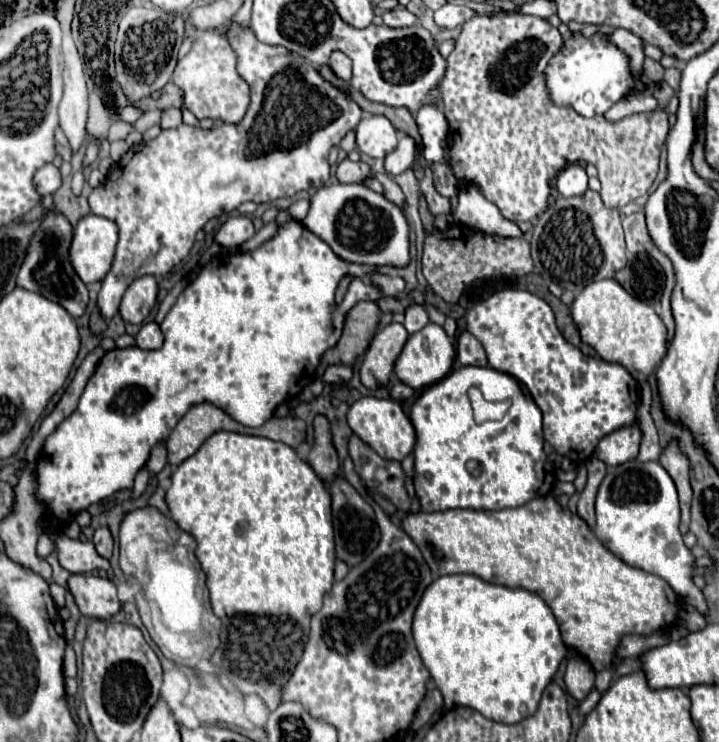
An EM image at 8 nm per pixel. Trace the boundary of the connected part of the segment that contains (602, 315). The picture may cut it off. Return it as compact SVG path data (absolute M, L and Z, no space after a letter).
M602 279L584 287L572 303L572 317L582 341L594 347L604 361L626 367L636 381L646 381L666 353L668 341L662 319L650 305L628 295L616 279Z

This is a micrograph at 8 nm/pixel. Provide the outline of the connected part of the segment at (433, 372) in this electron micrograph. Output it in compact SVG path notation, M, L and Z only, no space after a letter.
M428 323L424 329L420 329L408 337L406 345L402 347L402 351L394 363L394 373L404 385L408 385L412 389L424 389L428 385L434 385L436 381L444 379L450 373L452 363L454 363L452 341L448 339L446 331L440 325Z

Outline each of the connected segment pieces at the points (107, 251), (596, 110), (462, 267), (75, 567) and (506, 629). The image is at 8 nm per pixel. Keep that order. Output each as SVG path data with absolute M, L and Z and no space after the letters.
M86 215L74 229L70 247L72 267L84 283L102 281L112 267L118 241L118 225L100 215Z
M598 31L592 37L572 33L570 39L564 39L560 51L548 61L544 79L554 105L570 107L582 117L592 117L604 115L616 101L626 97L634 89L638 75L630 67L630 57L610 41L608 33Z
M454 225L446 231L434 231L426 235L422 271L428 285L448 303L458 303L464 287L476 279L490 277L522 277L532 271L530 243L526 239L510 239L500 235L486 235L476 229Z
M60 535L56 539L56 549L58 549L60 565L70 573L88 573L94 569L110 567L110 563L96 553L96 549L90 541L82 543L78 539Z
M442 575L432 581L416 607L412 631L420 659L444 695L446 709L466 705L492 721L508 725L522 721L536 711L542 691L566 657L558 623L550 607L538 595L526 589L494 585L476 575Z

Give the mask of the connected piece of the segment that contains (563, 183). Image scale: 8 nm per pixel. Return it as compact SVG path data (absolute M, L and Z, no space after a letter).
M568 165L560 171L556 187L562 197L582 195L588 189L588 175L580 165Z

